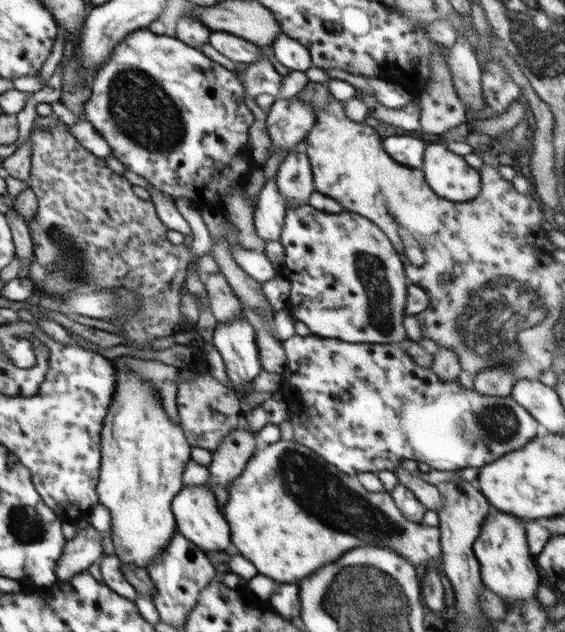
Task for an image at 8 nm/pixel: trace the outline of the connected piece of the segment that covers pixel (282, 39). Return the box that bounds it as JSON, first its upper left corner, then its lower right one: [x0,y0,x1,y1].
[272,32,313,72]

